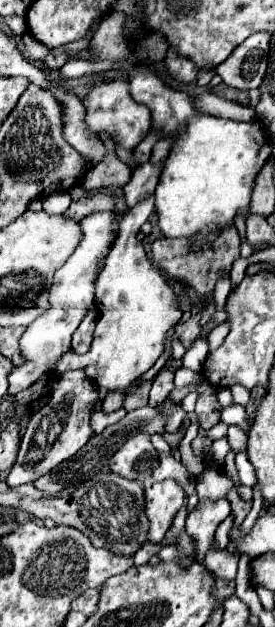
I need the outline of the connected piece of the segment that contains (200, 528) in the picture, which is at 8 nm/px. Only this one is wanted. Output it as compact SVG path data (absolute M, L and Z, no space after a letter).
M225 497L221 499L201 499L197 507L187 515L187 533L195 539L197 547L197 563L203 565L205 551L213 543L215 529L221 525L221 521L229 515L229 501Z

